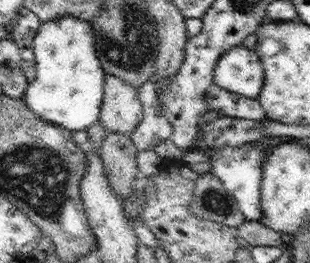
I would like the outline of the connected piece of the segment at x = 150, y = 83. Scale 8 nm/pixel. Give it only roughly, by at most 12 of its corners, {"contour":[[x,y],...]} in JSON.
{"contour":[[155,81],[139,88],[144,117],[131,134],[138,151],[171,138],[158,103]]}

